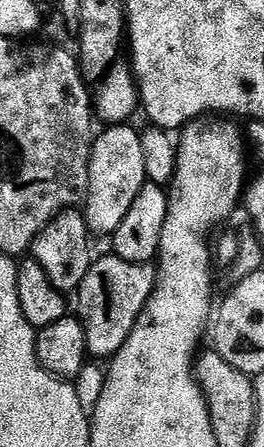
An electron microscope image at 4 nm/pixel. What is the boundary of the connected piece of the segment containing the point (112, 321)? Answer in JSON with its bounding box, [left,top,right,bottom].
[77,253,156,361]

